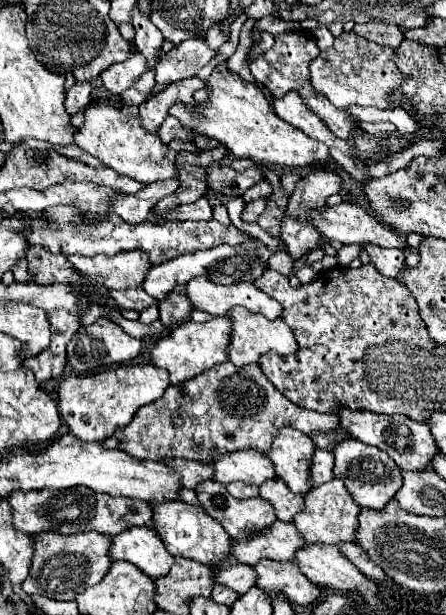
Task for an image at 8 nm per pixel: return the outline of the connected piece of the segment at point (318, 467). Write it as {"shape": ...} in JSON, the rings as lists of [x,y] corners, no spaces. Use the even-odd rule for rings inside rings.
{"shape":[[[316,450],[312,456],[312,464],[310,464],[310,486],[318,486],[324,484],[328,480],[334,478],[332,474],[332,466],[334,466],[334,456],[328,450]]]}

